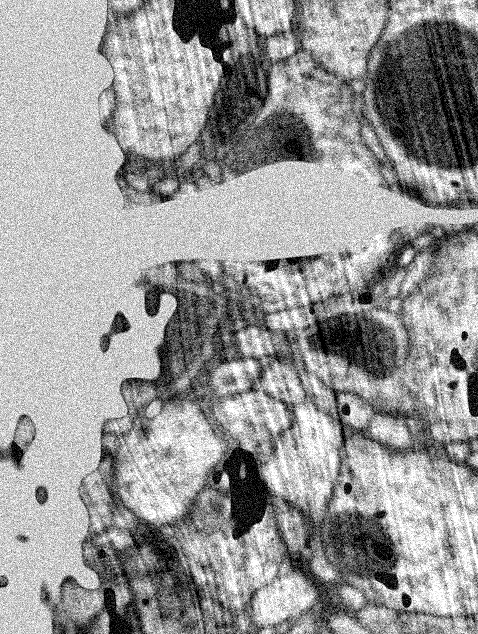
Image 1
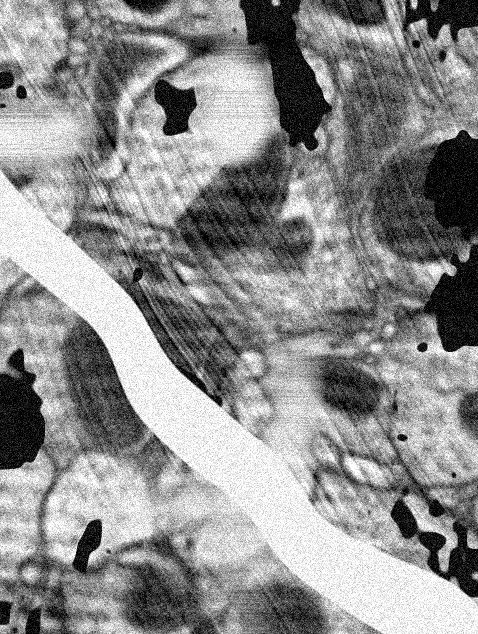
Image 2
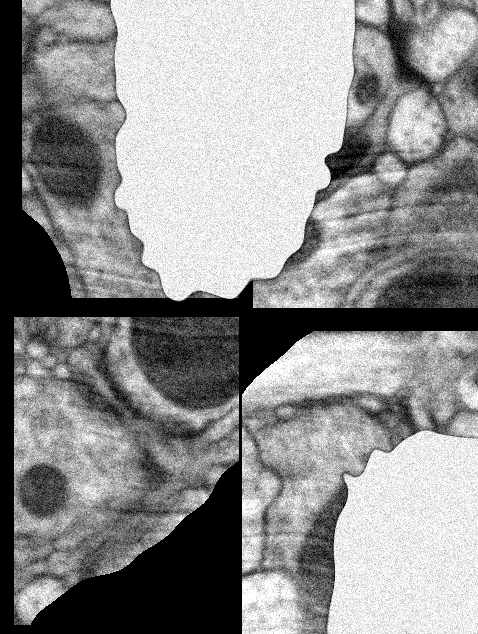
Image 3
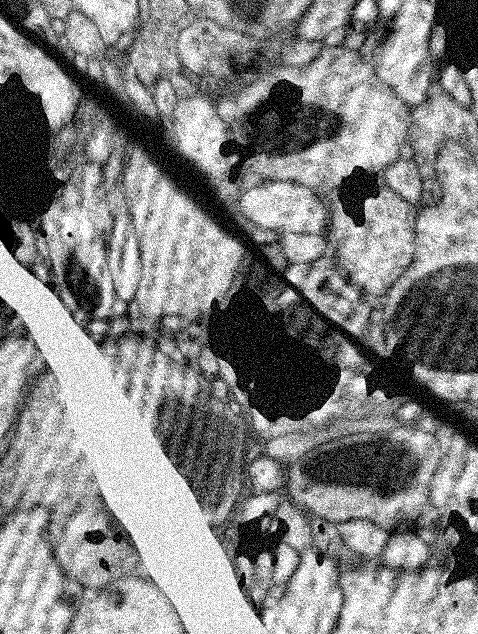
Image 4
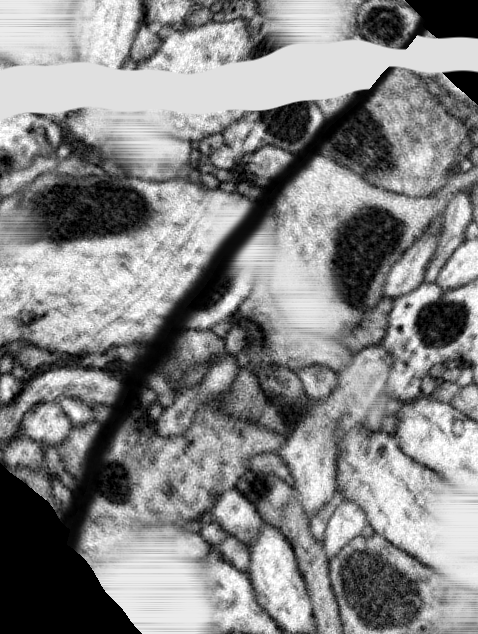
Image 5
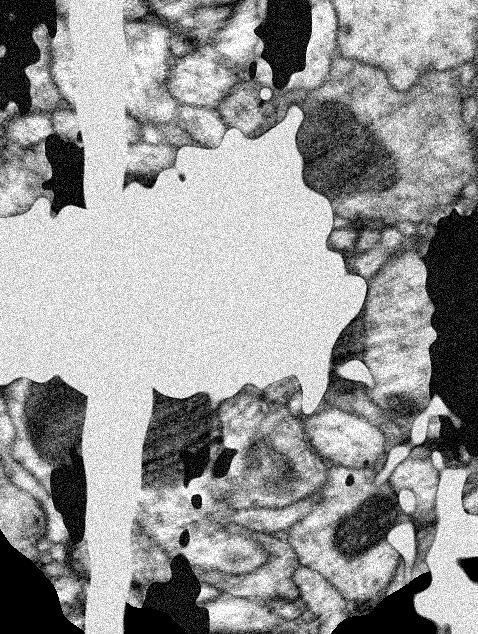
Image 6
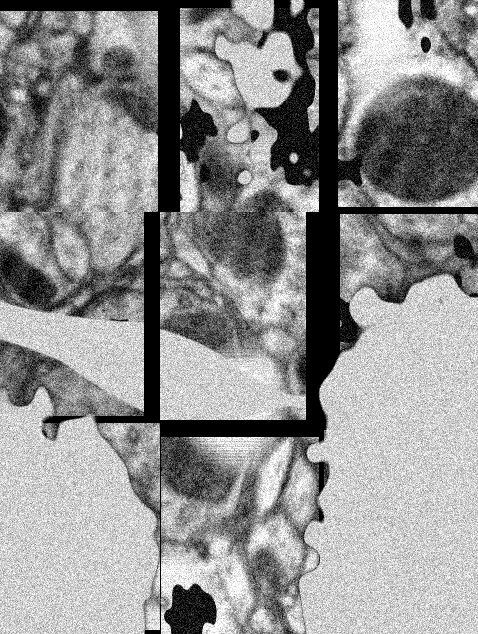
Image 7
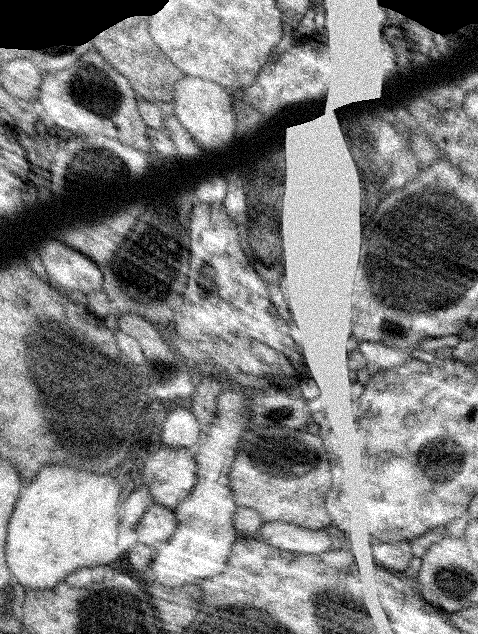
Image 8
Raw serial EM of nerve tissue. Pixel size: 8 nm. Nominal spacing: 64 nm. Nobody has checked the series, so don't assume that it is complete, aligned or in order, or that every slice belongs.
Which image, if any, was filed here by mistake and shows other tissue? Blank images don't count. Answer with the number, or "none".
5

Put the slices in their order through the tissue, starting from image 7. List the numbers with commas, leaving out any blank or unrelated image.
7, 4, 1, 6, 3, 2, 8

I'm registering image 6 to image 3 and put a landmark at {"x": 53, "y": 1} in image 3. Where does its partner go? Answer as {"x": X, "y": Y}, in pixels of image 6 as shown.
{"x": 229, "y": 62}

